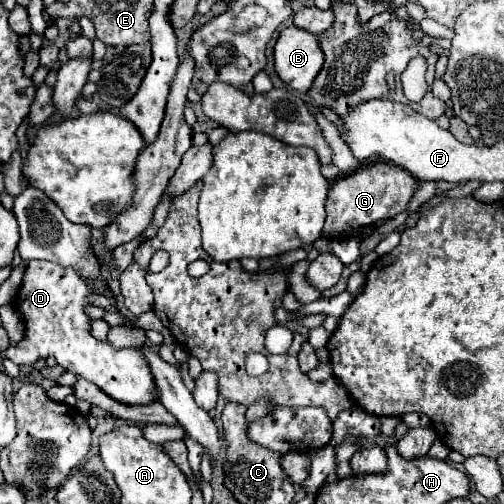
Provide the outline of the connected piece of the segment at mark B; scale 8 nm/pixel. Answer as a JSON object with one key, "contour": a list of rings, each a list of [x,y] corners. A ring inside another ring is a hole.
{"contour":[[[294,25],[286,27],[276,41],[274,63],[276,73],[284,83],[296,91],[306,93],[324,63],[318,37]]]}

